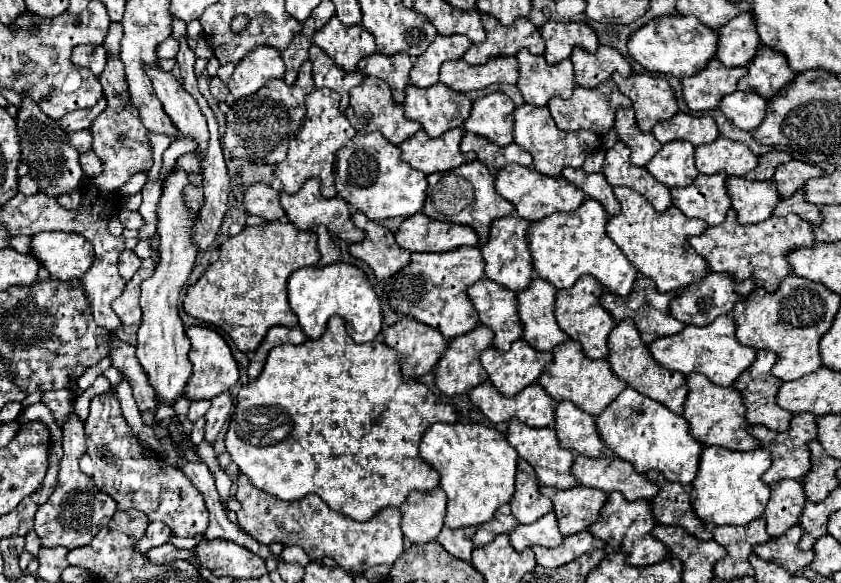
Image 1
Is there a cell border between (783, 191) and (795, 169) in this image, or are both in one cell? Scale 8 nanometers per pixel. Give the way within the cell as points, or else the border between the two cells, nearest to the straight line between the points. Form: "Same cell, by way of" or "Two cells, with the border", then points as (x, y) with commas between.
Same cell, by way of (796, 183)

